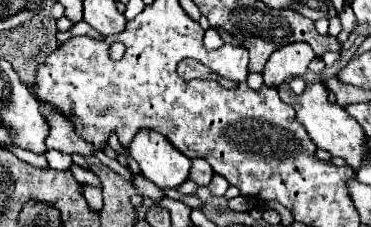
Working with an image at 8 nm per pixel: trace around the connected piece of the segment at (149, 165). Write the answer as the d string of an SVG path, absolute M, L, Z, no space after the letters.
M139 129L129 143L129 155L137 161L141 175L161 189L177 187L189 177L191 159L157 131Z

